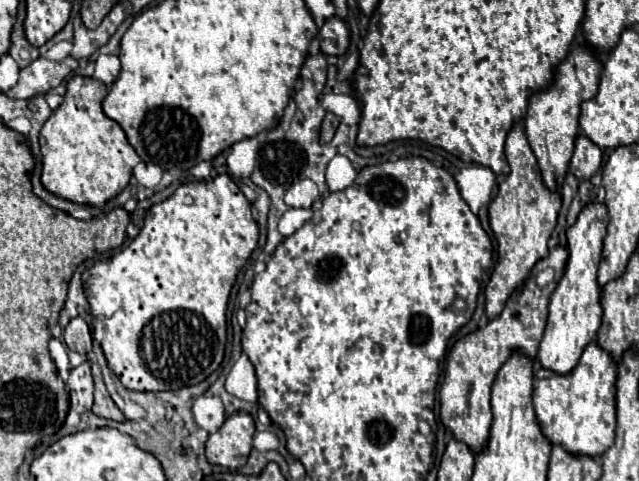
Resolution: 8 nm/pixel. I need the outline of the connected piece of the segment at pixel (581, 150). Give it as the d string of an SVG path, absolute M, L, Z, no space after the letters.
M580 134L574 142L574 154L570 160L570 172L578 180L588 180L596 174L602 164L602 150L584 134Z

